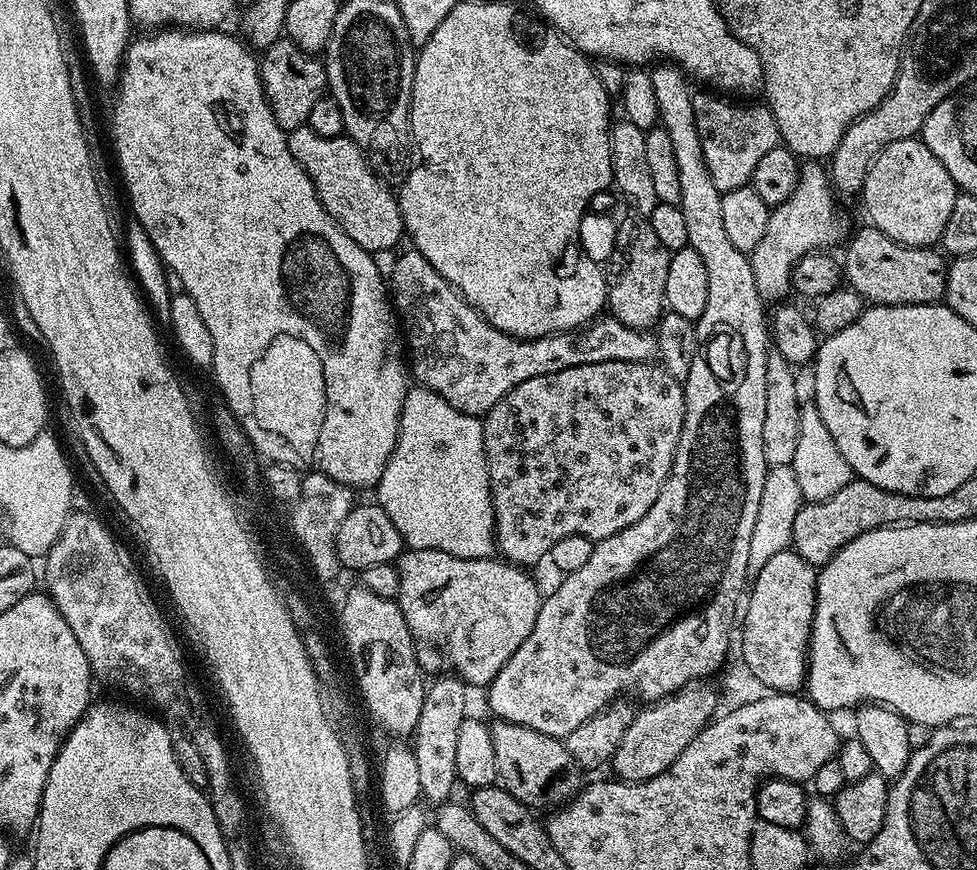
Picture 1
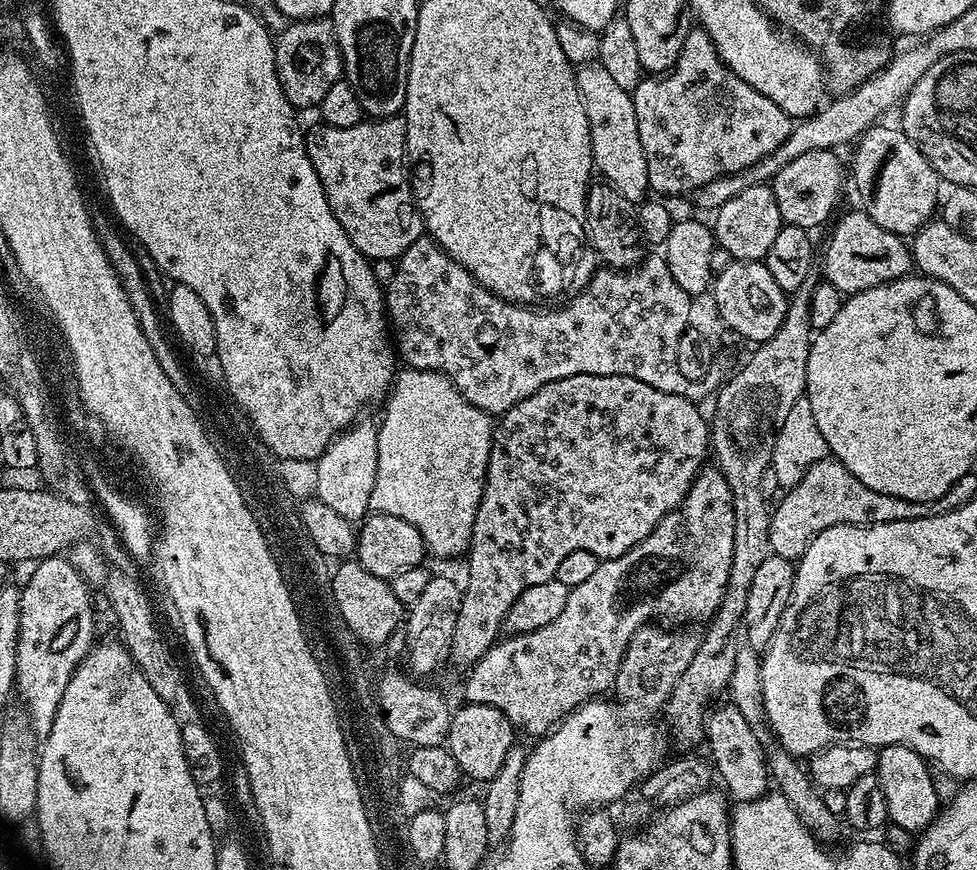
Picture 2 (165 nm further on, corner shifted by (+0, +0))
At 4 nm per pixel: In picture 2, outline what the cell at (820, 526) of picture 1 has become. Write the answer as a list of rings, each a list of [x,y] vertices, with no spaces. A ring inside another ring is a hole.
[[[825,458],[814,462],[814,466],[806,470],[802,482],[787,489],[771,509],[771,555],[781,556],[793,562],[799,561],[804,551],[808,549],[809,540],[822,530],[830,530],[830,526],[839,524],[867,526],[912,520],[912,502],[904,504],[905,500],[907,499],[894,498],[894,494],[878,494],[878,490],[870,490],[866,482],[858,482],[858,478],[854,478],[854,474],[850,474],[850,470],[846,470],[846,466],[842,466],[842,462],[838,459]]]

